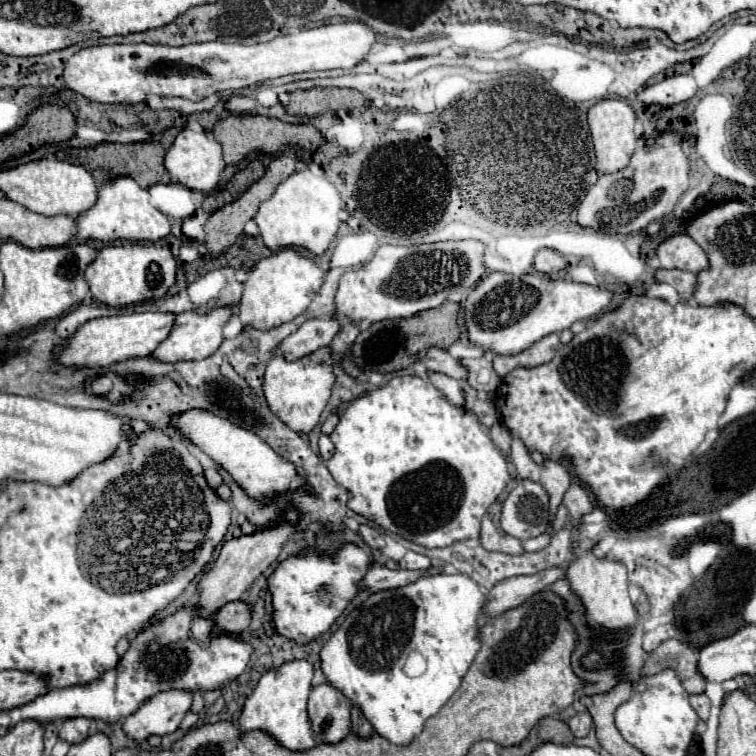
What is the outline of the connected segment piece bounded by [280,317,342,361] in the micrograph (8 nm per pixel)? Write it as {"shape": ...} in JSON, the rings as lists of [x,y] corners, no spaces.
{"shape":[[[324,317],[324,319],[308,319],[296,333],[288,335],[282,345],[280,353],[288,359],[300,359],[304,355],[310,355],[312,351],[328,345],[338,333],[342,323],[336,317]]]}

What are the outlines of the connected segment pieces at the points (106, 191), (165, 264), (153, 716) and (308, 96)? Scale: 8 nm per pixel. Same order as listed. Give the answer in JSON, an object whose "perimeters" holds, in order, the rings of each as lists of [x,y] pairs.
{"perimeters":[[[[116,177],[106,185],[100,185],[98,201],[92,209],[74,217],[74,225],[82,239],[94,241],[114,241],[114,239],[132,239],[132,241],[158,241],[170,233],[170,221],[160,213],[152,203],[146,189],[142,189],[132,177]]],[[[156,243],[106,245],[88,265],[84,277],[96,301],[112,307],[124,307],[164,297],[176,281],[176,257],[172,255],[170,247],[160,247]]],[[[168,689],[164,693],[156,693],[138,707],[136,713],[124,719],[124,731],[128,737],[136,741],[144,741],[148,735],[168,735],[174,733],[190,711],[192,691],[184,689]]],[[[314,87],[306,91],[290,93],[290,103],[286,111],[290,115],[322,115],[326,111],[354,109],[362,107],[366,97],[356,89],[336,89],[336,87]]]]}

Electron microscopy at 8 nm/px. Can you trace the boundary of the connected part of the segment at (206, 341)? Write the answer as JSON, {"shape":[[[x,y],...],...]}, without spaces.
{"shape":[[[220,305],[210,309],[208,313],[200,315],[196,311],[184,311],[176,317],[174,329],[168,335],[166,341],[162,341],[158,345],[158,349],[152,353],[156,359],[166,361],[166,363],[176,363],[176,361],[188,361],[188,359],[204,359],[212,353],[216,353],[216,349],[222,345],[224,341],[224,327],[226,323],[232,319],[232,315],[236,315],[238,305]]]}

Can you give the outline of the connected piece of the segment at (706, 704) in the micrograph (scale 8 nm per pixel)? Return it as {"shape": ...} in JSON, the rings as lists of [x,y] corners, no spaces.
{"shape":[[[698,693],[698,695],[690,695],[690,705],[696,709],[696,713],[700,715],[700,719],[708,719],[708,711],[710,711],[710,701],[704,693]]]}

